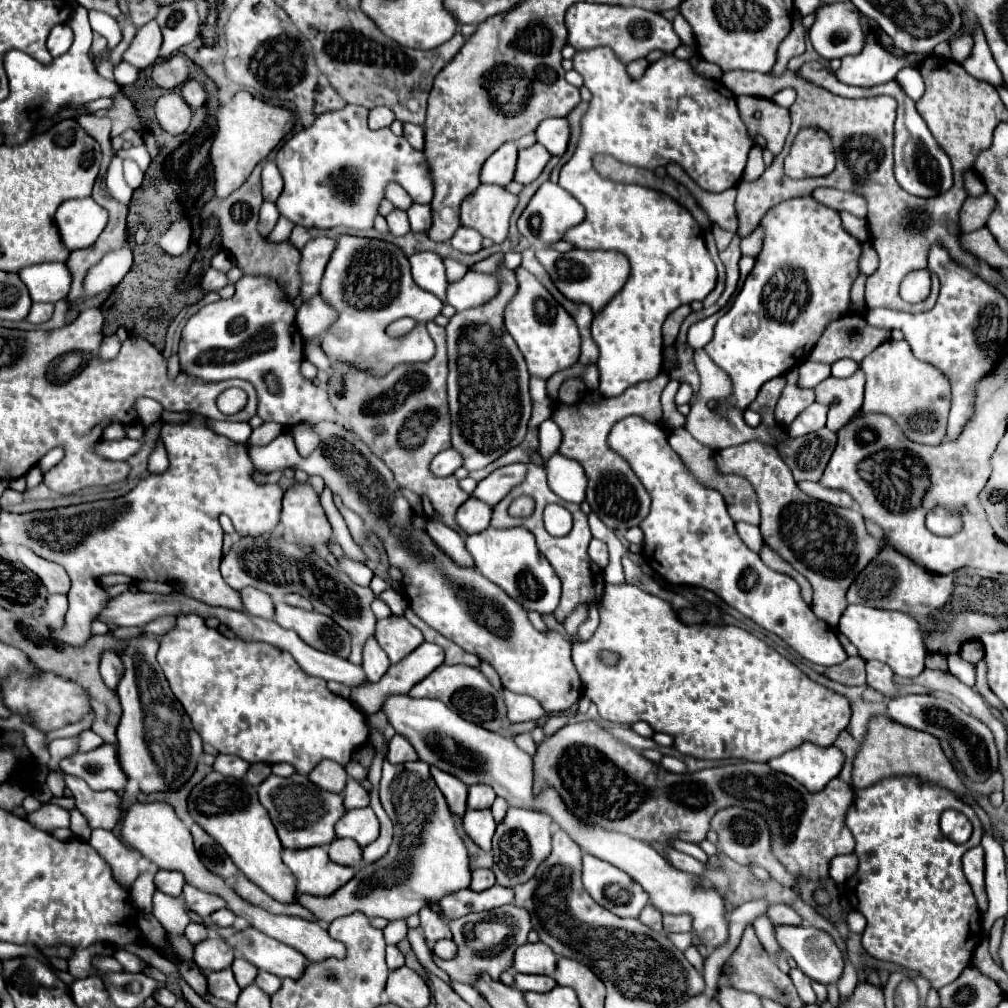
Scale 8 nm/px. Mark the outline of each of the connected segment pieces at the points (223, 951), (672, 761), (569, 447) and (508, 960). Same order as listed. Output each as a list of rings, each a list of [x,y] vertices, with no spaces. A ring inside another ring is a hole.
[[[215,935],[197,943],[193,949],[193,961],[203,971],[221,971],[225,967],[231,967],[233,959],[235,959],[233,947],[229,947],[225,939]]]
[[[663,757],[661,767],[671,771],[671,773],[685,773],[685,763],[681,759],[677,759],[677,757]]]
[[[661,371],[655,379],[637,383],[625,393],[617,397],[603,397],[599,403],[575,403],[575,405],[557,405],[553,413],[553,421],[563,431],[563,443],[559,447],[559,453],[567,459],[575,459],[585,469],[585,475],[589,479],[587,485],[587,503],[591,505],[593,513],[599,515],[599,519],[611,527],[611,529],[631,529],[639,527],[641,521],[649,513],[651,499],[641,485],[641,481],[635,477],[627,461],[623,461],[617,453],[613,453],[607,445],[607,435],[611,427],[629,415],[641,415],[651,419],[661,419],[661,391],[669,383],[669,375]]]
[[[503,905],[497,909],[481,911],[481,913],[469,913],[465,917],[459,917],[455,921],[449,921],[449,929],[453,933],[453,941],[459,947],[459,953],[451,961],[437,959],[437,965],[449,973],[451,979],[469,983],[475,981],[475,977],[485,971],[493,979],[499,979],[499,975],[513,967],[513,953],[517,947],[527,943],[527,935],[531,931],[531,917],[525,913],[525,909],[517,905]]]

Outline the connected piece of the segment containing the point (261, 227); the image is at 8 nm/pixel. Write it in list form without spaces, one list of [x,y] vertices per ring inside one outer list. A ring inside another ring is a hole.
[[[265,201],[265,203],[261,205],[261,211],[259,211],[259,225],[257,225],[257,231],[259,231],[263,237],[269,235],[271,229],[275,227],[277,219],[279,219],[279,211],[277,211],[275,203],[267,203],[267,201]]]

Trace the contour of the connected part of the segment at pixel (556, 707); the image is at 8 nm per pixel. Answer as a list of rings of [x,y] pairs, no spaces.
[[[321,421],[313,429],[321,441],[309,457],[299,455],[291,431],[285,431],[269,445],[253,447],[253,463],[269,473],[291,467],[301,469],[307,475],[319,475],[325,481],[325,487],[329,487],[333,495],[339,495],[343,505],[355,511],[367,523],[367,529],[379,537],[389,565],[403,573],[403,591],[407,593],[409,607],[419,619],[429,623],[429,627],[443,637],[453,639],[461,649],[489,663],[499,673],[505,689],[535,697],[545,713],[557,715],[571,707],[583,689],[571,661],[571,643],[555,631],[539,633],[531,625],[527,611],[503,593],[503,589],[493,585],[473,567],[457,565],[425,531],[413,529],[413,507],[401,493],[393,471],[359,441],[349,427],[337,421]]]

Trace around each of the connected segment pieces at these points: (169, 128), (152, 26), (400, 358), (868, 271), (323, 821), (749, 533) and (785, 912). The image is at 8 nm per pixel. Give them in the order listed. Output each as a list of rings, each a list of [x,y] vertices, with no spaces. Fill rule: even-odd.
[[[177,93],[159,97],[155,104],[155,115],[161,129],[167,133],[183,133],[191,121],[191,107]]]
[[[149,21],[141,29],[137,29],[137,35],[133,37],[131,45],[123,53],[123,61],[137,67],[139,71],[151,67],[159,57],[157,53],[159,53],[161,41],[163,37],[161,37],[157,21]]]
[[[341,235],[323,275],[321,297],[339,313],[323,337],[323,351],[331,361],[347,361],[383,375],[397,363],[417,363],[433,357],[435,345],[425,323],[441,311],[443,303],[415,285],[409,261],[397,245],[381,239]],[[401,317],[413,317],[419,325],[403,337],[389,339],[385,327]]]
[[[863,243],[863,249],[861,249],[861,263],[859,263],[859,273],[869,277],[877,271],[877,265],[879,265],[879,257],[875,253],[875,249],[871,247],[871,243]]]
[[[293,773],[291,777],[275,777],[269,775],[259,787],[259,801],[267,809],[283,849],[309,849],[329,845],[335,839],[335,823],[345,813],[341,795],[317,789],[305,775]]]
[[[737,523],[737,533],[741,537],[741,541],[755,553],[761,553],[763,549],[763,539],[761,539],[761,533],[759,533],[759,527],[755,525],[749,525],[749,523]]]
[[[771,905],[767,909],[767,917],[771,919],[773,925],[803,925],[801,917],[789,909],[789,907],[779,907],[779,905]]]

